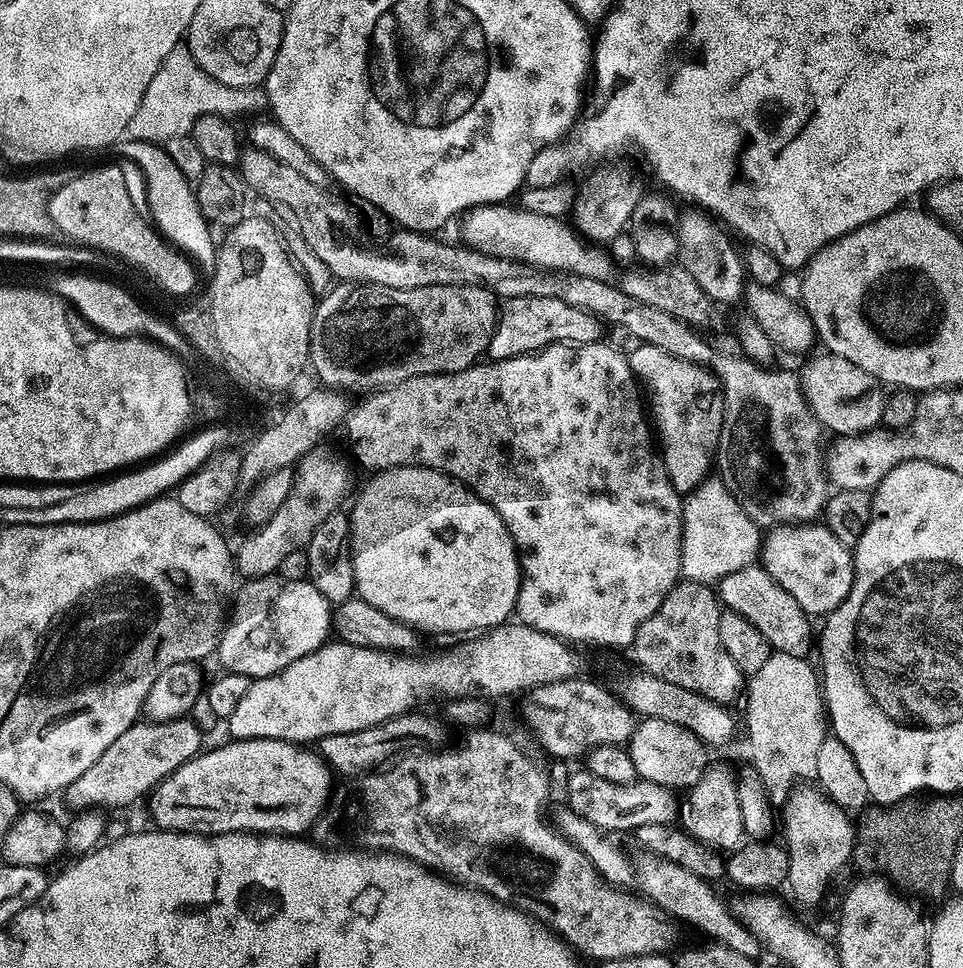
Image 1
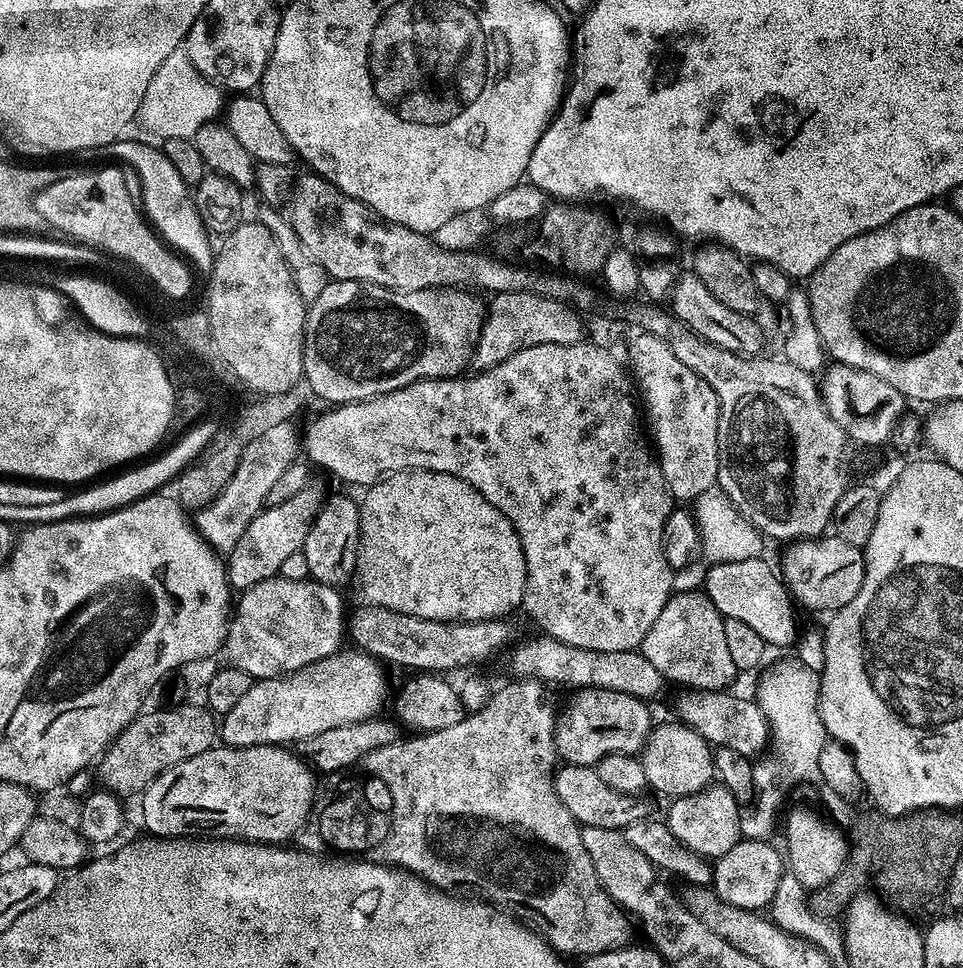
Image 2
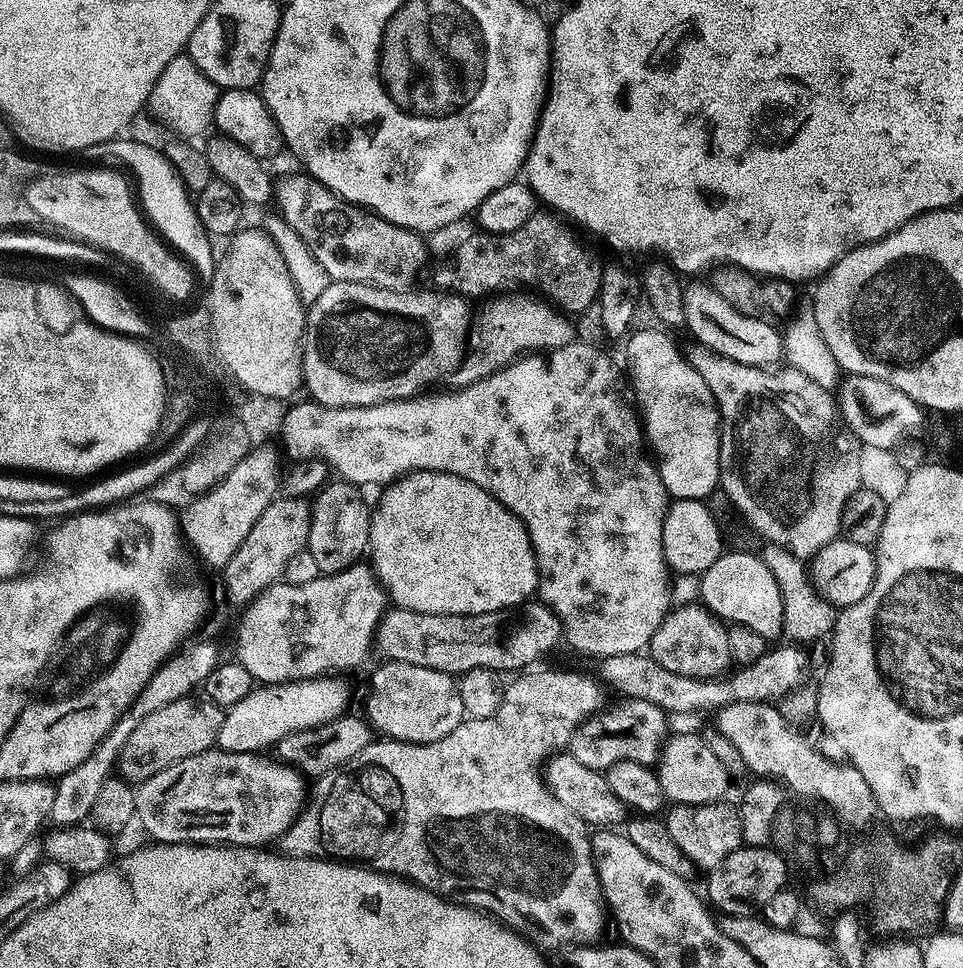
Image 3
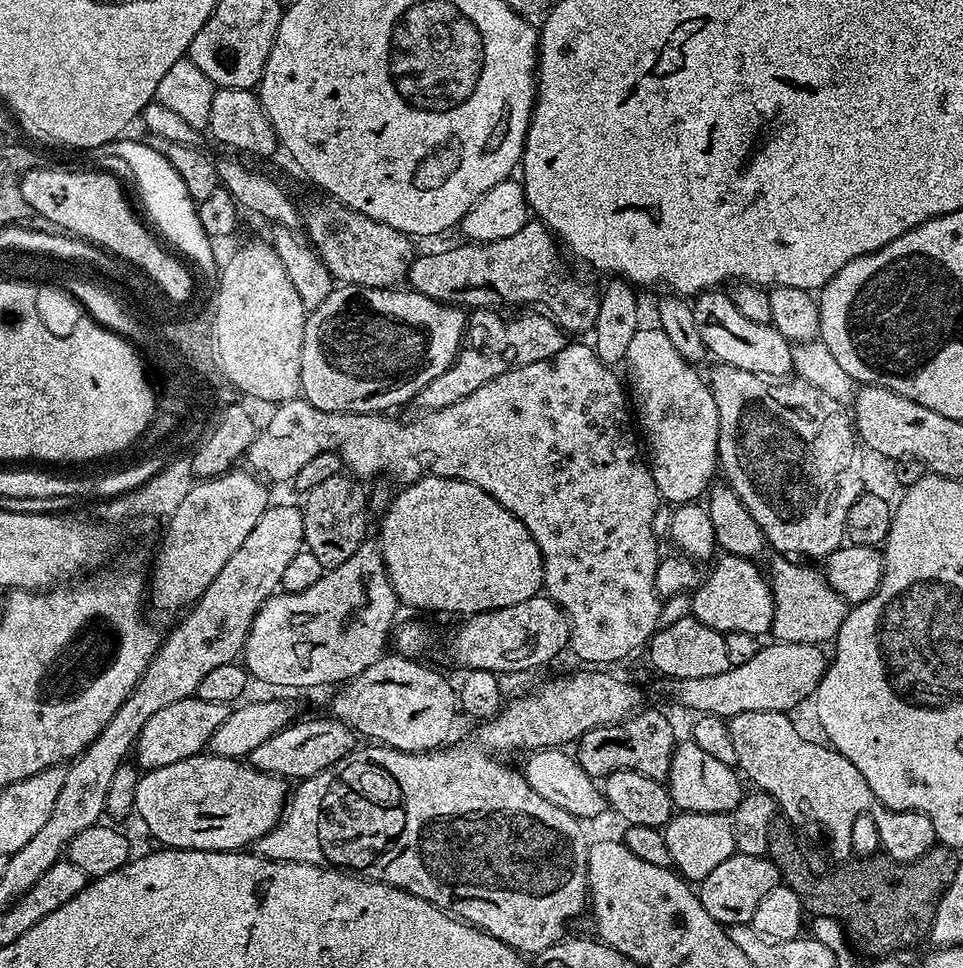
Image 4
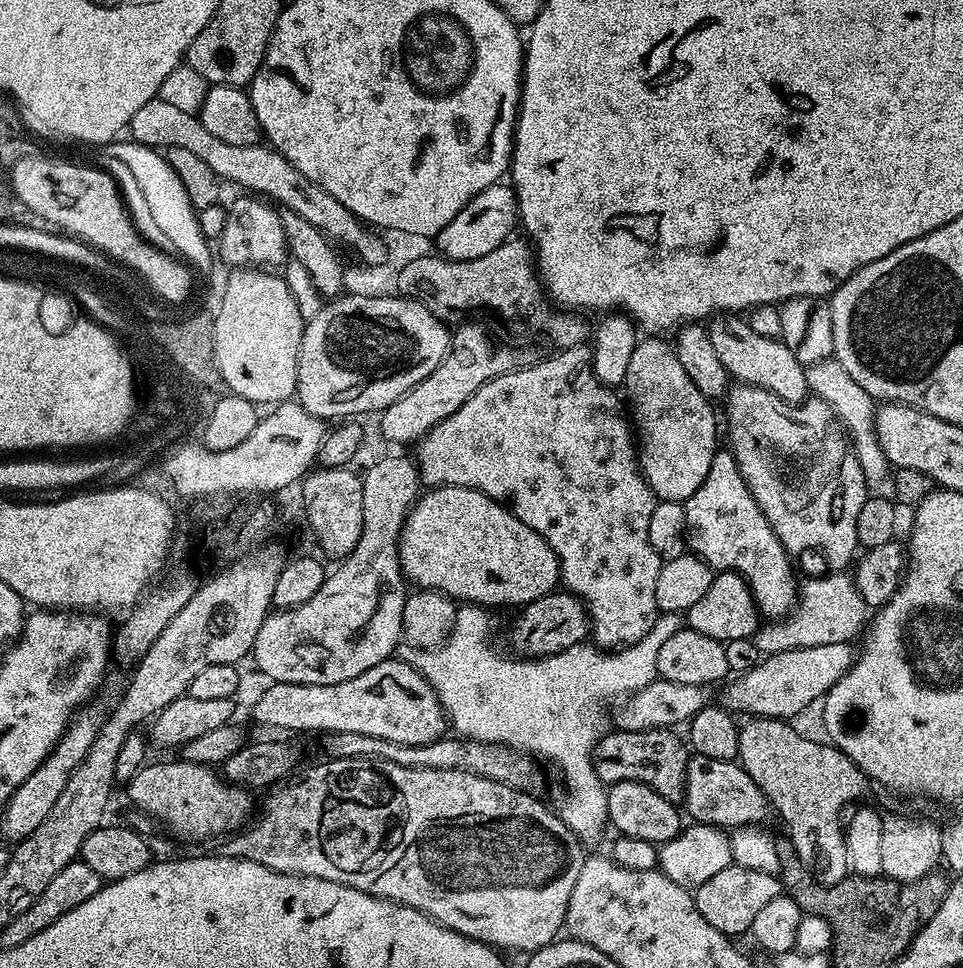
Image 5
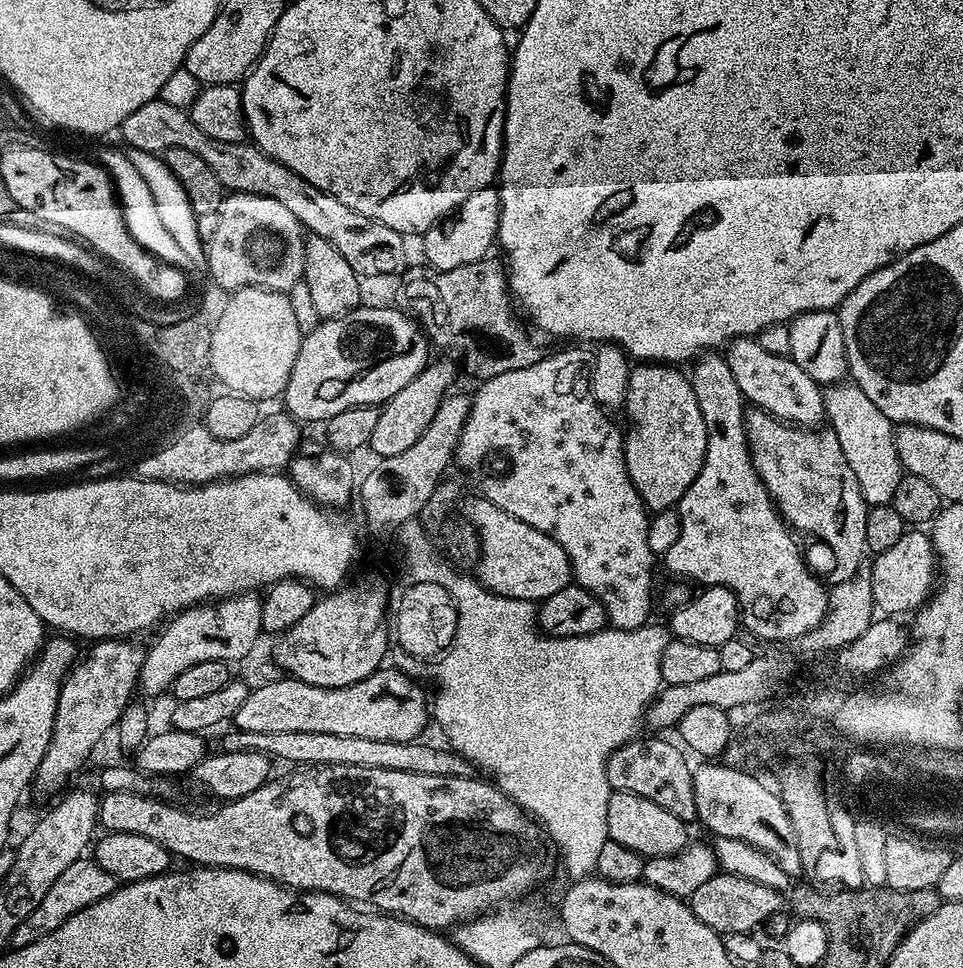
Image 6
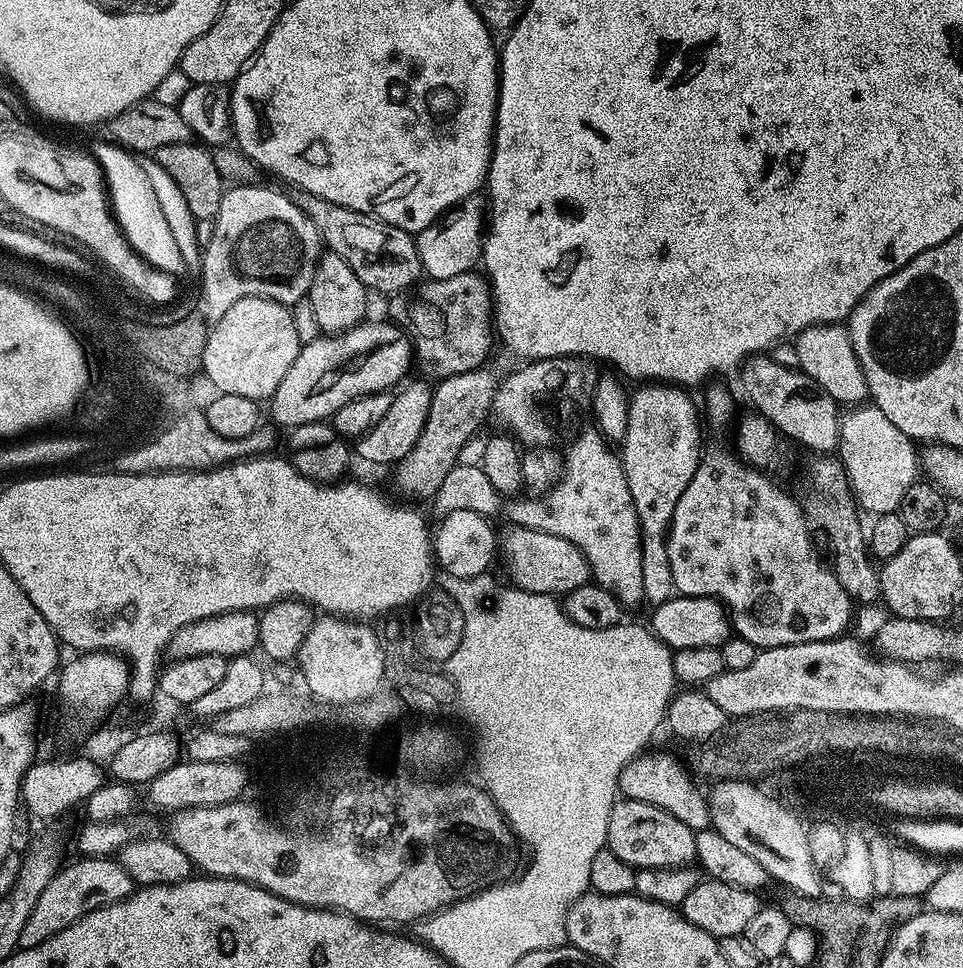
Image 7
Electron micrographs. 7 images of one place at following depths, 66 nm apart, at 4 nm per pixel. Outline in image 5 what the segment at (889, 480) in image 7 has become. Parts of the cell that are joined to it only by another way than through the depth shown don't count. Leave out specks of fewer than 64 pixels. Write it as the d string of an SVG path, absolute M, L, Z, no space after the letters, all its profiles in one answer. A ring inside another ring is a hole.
M834 358L824 360L822 363L809 365L805 372L809 391L819 400L827 402L839 417L840 423L847 430L853 452L862 466L863 476L869 484L882 481L890 472L890 465L881 444L877 440L875 431L875 409L876 402L872 396L866 394L862 386L850 377L845 367Z

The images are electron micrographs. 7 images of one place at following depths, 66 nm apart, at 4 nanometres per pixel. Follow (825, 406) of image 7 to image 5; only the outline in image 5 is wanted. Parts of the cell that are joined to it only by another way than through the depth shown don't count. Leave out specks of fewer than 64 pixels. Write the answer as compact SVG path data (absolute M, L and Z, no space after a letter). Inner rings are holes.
M744 318L742 326L745 326L744 336L740 336L742 332L740 328L730 330L726 326L713 326L712 323L706 328L715 353L722 361L722 366L726 366L729 377L742 384L753 384L770 390L774 395L781 396L783 400L789 402L803 401L810 392L805 365L800 364L798 358L794 358L794 354L784 345L783 340L761 336L751 329L747 319Z

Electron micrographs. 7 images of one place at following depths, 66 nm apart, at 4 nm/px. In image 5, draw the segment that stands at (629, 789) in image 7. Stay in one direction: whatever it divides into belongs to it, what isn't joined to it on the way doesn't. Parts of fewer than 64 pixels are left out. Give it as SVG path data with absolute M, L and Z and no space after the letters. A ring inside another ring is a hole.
M651 728L645 732L609 731L596 743L594 763L598 778L605 786L618 782L642 782L662 798L677 806L683 805L690 748L667 728Z

